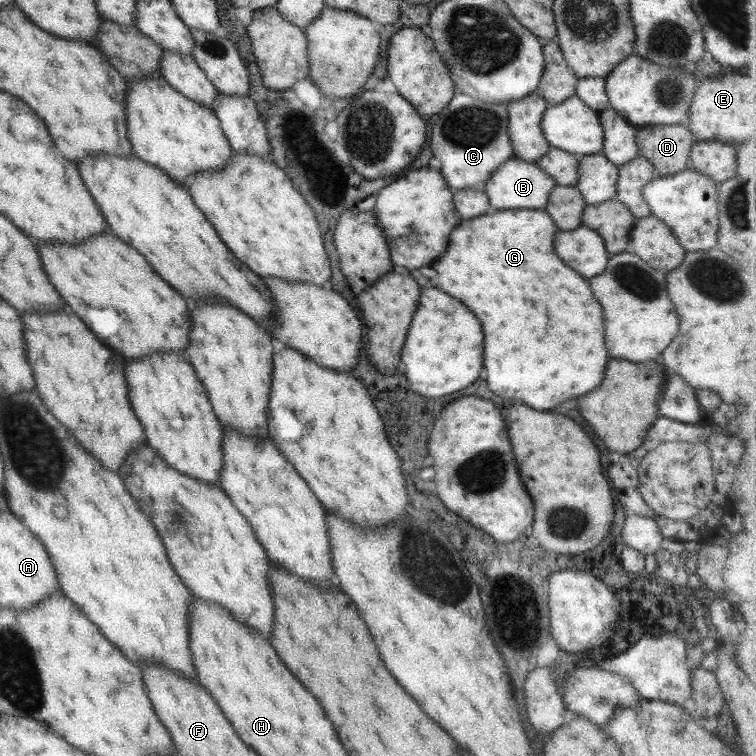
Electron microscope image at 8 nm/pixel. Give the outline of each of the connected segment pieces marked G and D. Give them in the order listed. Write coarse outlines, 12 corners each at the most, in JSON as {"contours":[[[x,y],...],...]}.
{"contours":[[[545,210],[461,222],[431,264],[483,328],[489,390],[591,392],[601,306]],[[685,123],[643,126],[638,154],[656,176],[688,168],[694,142]]]}

